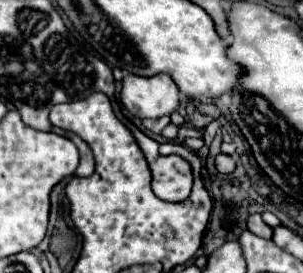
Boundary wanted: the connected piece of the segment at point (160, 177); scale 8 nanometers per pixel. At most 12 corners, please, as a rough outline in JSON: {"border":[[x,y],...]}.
{"border":[[127,123],[143,149],[153,193],[183,201],[193,185],[189,163],[159,155],[159,143]]}

